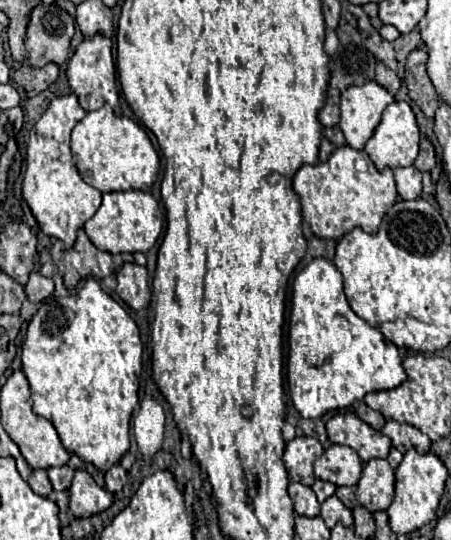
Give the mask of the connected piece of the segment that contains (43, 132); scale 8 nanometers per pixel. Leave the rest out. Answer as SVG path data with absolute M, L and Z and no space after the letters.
M74 94L54 98L42 118L34 124L26 152L26 176L22 184L24 200L38 220L40 230L48 236L60 238L66 250L72 248L78 228L82 228L84 222L96 214L102 202L102 194L80 178L70 154L70 132L84 116L86 110L78 104Z

